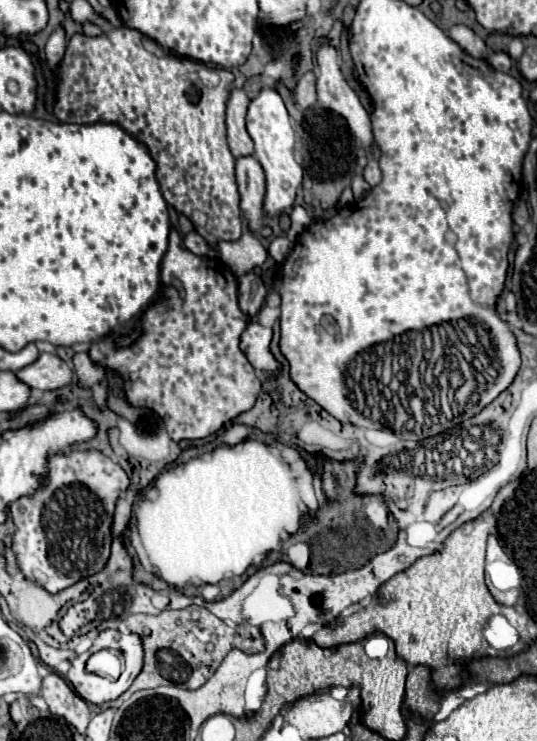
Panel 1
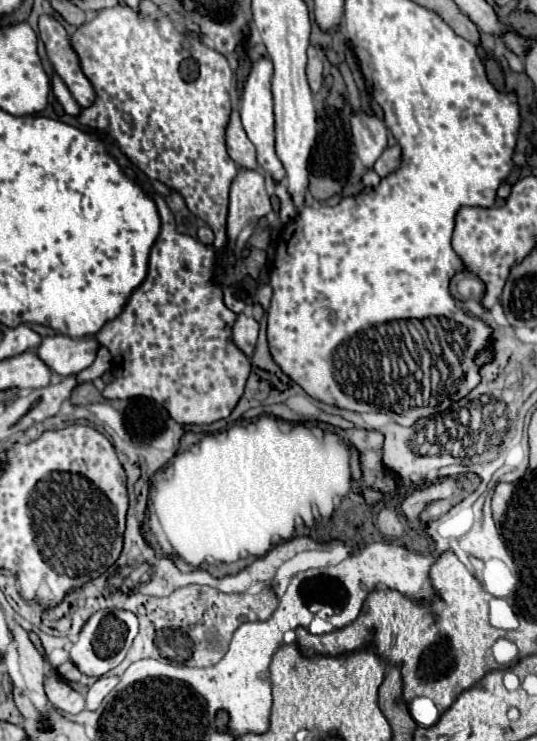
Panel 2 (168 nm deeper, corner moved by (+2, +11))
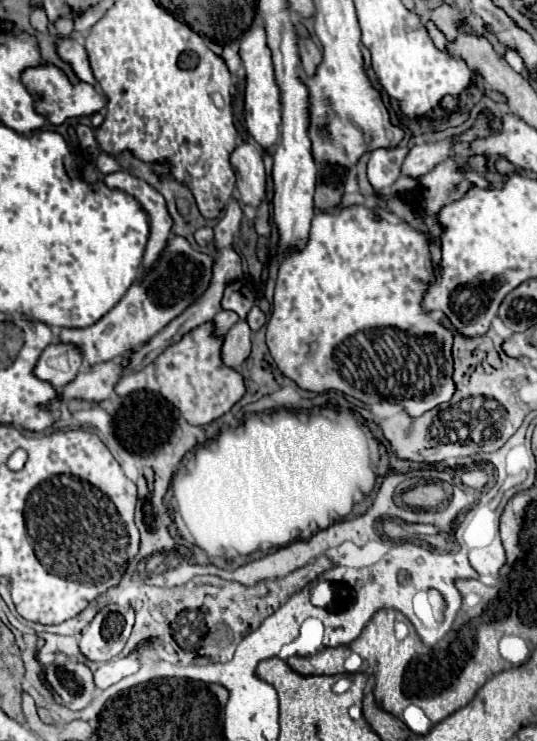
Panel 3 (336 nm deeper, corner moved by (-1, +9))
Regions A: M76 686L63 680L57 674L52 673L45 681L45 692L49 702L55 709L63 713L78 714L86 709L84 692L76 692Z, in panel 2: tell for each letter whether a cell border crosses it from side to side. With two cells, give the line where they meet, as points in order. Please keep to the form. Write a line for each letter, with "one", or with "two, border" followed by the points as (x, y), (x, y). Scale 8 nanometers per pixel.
A: one

